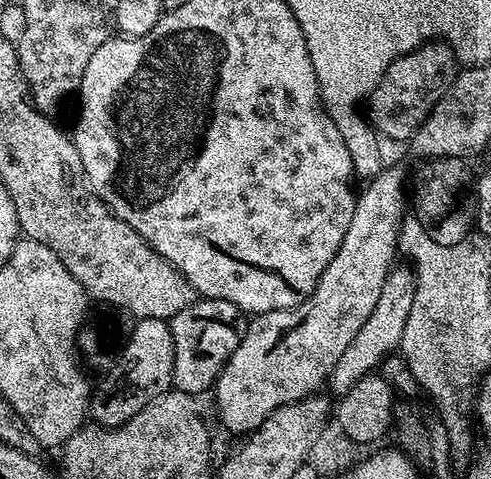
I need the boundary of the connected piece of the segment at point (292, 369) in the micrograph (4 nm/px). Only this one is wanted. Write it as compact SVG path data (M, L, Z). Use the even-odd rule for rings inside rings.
M401 168L383 170L368 181L369 189L357 196L355 214L351 214L351 226L343 234L343 242L331 258L327 270L317 283L317 289L293 308L280 308L274 312L263 312L252 317L249 329L244 329L241 341L237 343L235 354L225 364L217 377L217 416L225 428L233 432L248 434L258 428L276 408L293 404L314 395L316 388L328 381L329 371L339 362L343 350L351 346L351 338L359 334L363 322L371 318L375 302L379 302L379 290L394 263L393 255L399 252L399 229L402 227L401 215L405 212L405 172Z

